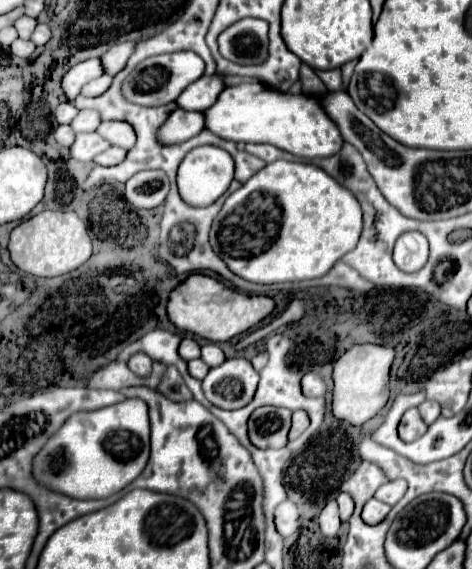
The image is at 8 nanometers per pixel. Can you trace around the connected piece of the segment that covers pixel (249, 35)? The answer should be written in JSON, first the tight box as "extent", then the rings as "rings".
{"extent":[218,19,268,65],"rings":[[[242,19],[218,37],[220,53],[242,65],[264,61],[268,53],[268,23],[262,19]]]}

